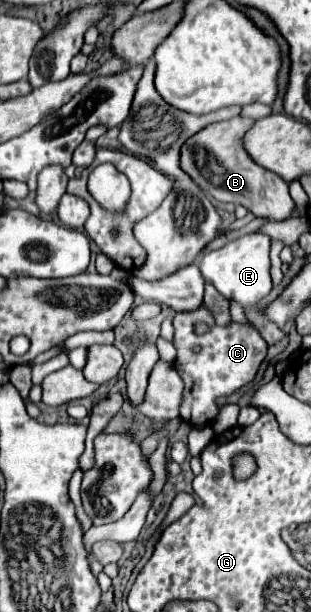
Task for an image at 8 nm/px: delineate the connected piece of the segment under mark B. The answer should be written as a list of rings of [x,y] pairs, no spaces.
[[[234,117],[208,125],[182,147],[182,169],[200,185],[202,191],[222,203],[246,207],[256,217],[270,217],[274,221],[288,219],[294,211],[294,201],[288,193],[288,183],[272,171],[256,165],[248,151],[242,147],[242,133],[254,125],[254,119]]]

